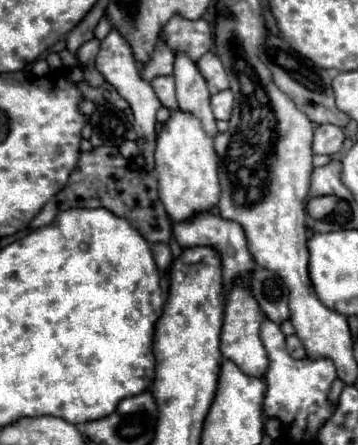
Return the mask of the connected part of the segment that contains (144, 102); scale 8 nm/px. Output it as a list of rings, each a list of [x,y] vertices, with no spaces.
[[[114,27],[106,39],[100,43],[100,51],[96,55],[96,67],[100,71],[100,75],[106,79],[106,83],[110,83],[118,95],[122,99],[128,101],[132,115],[134,115],[134,131],[136,135],[140,135],[138,139],[138,147],[142,151],[142,157],[146,161],[146,169],[154,169],[154,139],[156,139],[156,111],[162,107],[162,103],[158,101],[156,93],[152,91],[152,85],[148,81],[142,79],[140,75],[140,63],[134,59],[132,47],[130,43],[122,37],[122,33]]]

